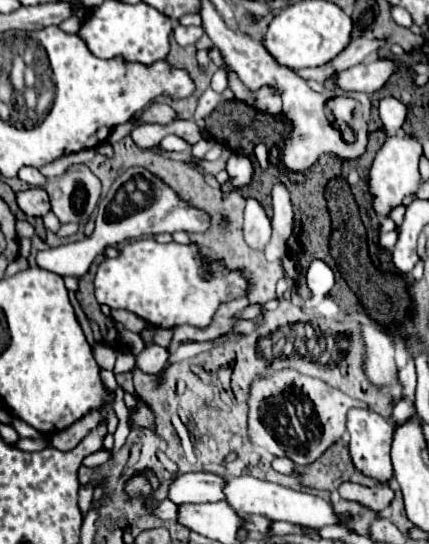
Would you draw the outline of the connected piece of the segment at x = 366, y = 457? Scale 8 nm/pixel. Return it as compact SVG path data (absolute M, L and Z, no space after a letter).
M351 408L347 414L347 432L349 432L349 454L355 464L355 468L381 484L389 482L393 478L393 464L389 458L389 446L393 440L393 426L389 420L385 420L381 414L369 410L369 408Z

